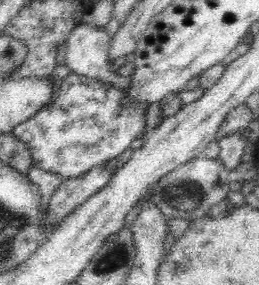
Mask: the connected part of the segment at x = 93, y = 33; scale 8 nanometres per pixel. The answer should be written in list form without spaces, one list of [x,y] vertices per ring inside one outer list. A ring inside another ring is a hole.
[[[81,21],[74,26],[66,40],[65,64],[71,68],[71,72],[114,85],[119,89],[126,88],[129,82],[128,76],[118,75],[109,64],[108,51],[111,40],[112,37],[107,33],[104,26]]]

